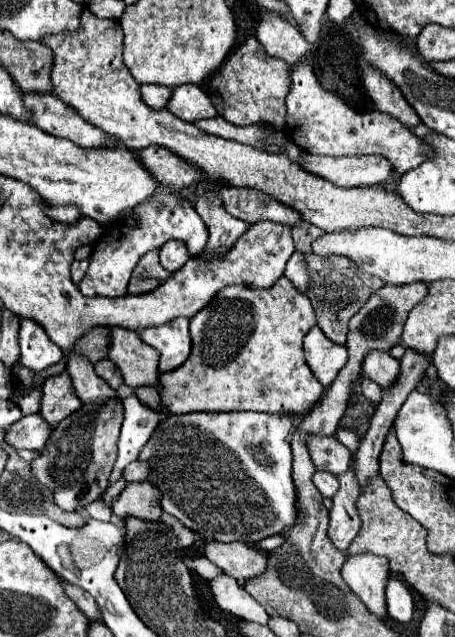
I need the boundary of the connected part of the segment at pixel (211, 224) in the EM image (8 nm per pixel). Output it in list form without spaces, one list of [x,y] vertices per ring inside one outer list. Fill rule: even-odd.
[[[206,180],[196,186],[196,212],[208,226],[210,240],[202,252],[204,258],[214,258],[216,252],[226,252],[232,248],[236,238],[246,232],[248,222],[240,218],[232,218],[226,208],[220,204],[220,196],[216,192],[224,186],[220,180]]]

